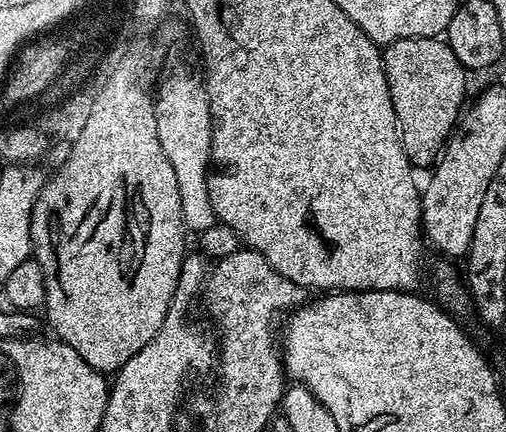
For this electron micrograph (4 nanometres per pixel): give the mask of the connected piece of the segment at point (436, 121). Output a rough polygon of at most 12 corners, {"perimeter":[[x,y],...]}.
{"perimeter":[[442,38],[382,48],[412,168],[430,168],[468,72]]}

